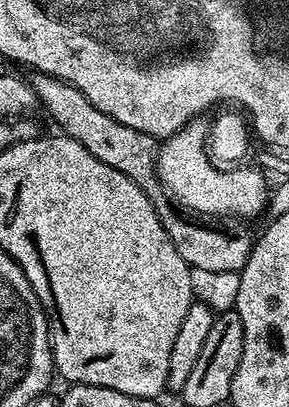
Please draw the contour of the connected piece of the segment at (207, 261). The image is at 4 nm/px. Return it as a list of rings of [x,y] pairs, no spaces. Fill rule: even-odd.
[[[40,71],[34,72],[29,79],[31,88],[35,91],[35,98],[40,108],[47,110],[47,115],[56,123],[58,130],[67,135],[73,141],[85,145],[97,161],[105,161],[109,169],[117,169],[117,173],[125,173],[145,197],[153,205],[165,233],[173,241],[177,253],[187,262],[190,268],[213,270],[214,272],[229,273],[230,271],[242,271],[247,264],[247,258],[251,256],[253,246],[253,234],[246,222],[228,221],[223,217],[191,217],[191,220],[182,219],[180,208],[173,205],[167,194],[167,188],[159,180],[155,172],[155,160],[157,158],[157,141],[152,135],[141,133],[137,129],[129,129],[129,125],[121,125],[113,117],[101,113],[73,85],[69,85]]]

